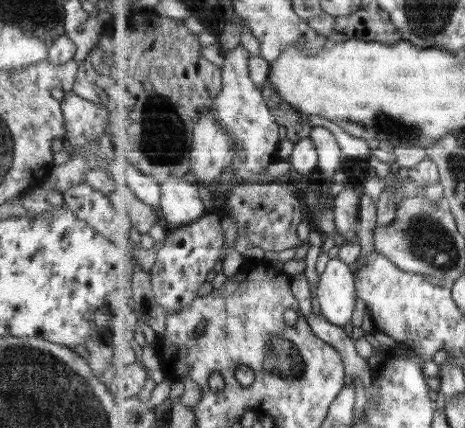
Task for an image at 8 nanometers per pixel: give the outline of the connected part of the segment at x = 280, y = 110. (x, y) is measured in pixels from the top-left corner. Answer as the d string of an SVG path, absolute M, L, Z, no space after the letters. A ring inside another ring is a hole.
M276 84L264 87L264 91L266 101L290 140L297 144L303 139L312 137L315 127L308 121L308 114L304 114L302 110L298 110L298 107L287 101Z

